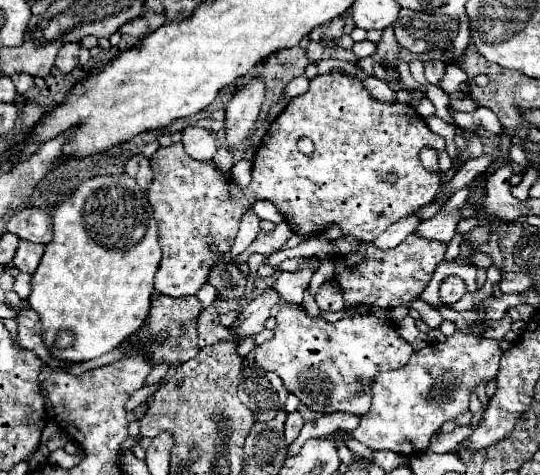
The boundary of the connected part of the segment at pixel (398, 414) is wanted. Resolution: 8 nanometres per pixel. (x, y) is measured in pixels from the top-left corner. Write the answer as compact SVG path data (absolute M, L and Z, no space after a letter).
M455 331L451 337L447 337L445 343L427 345L425 349L417 351L405 367L401 367L397 371L379 373L375 377L373 405L371 405L369 413L365 413L361 417L361 425L353 433L353 437L373 451L393 451L393 453L405 455L405 457L423 453L429 447L431 437L441 429L441 425L445 421L451 421L457 415L469 411L469 391L477 383L487 383L497 377L501 355L503 353L499 349L499 341L465 335L461 331Z

